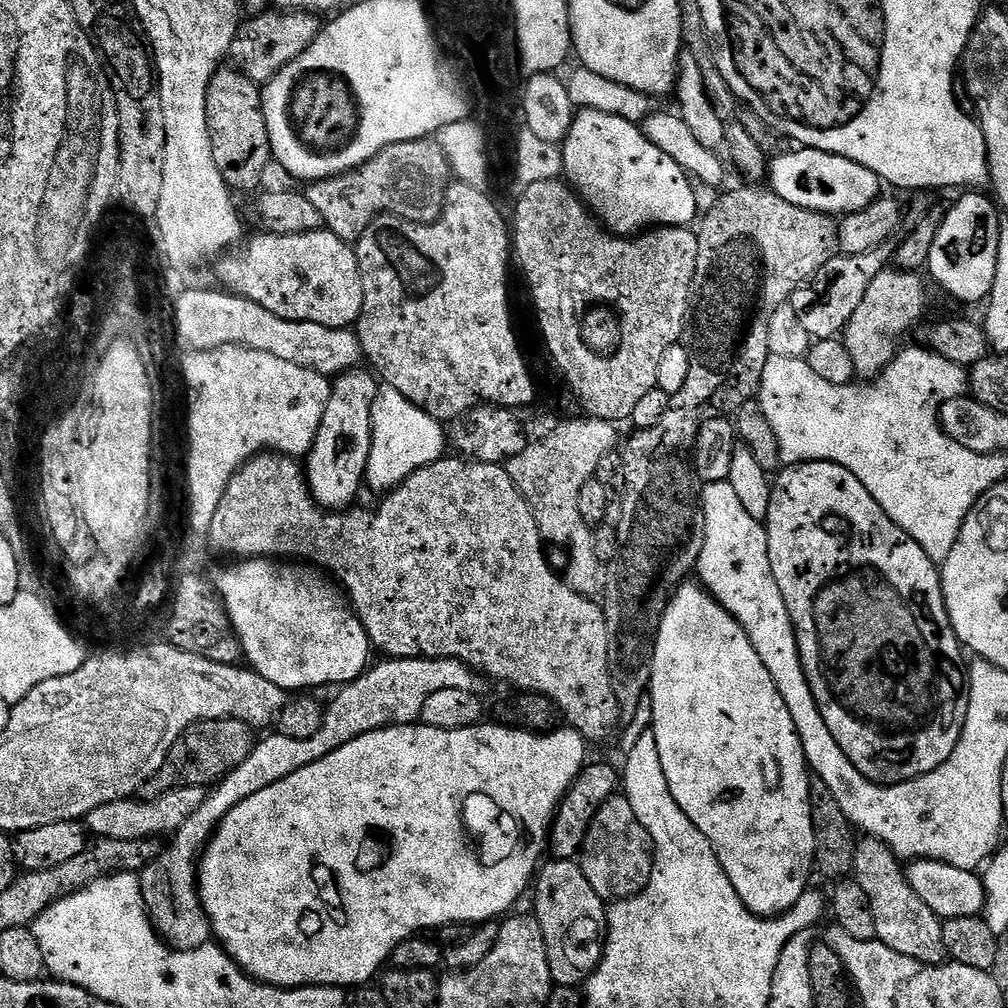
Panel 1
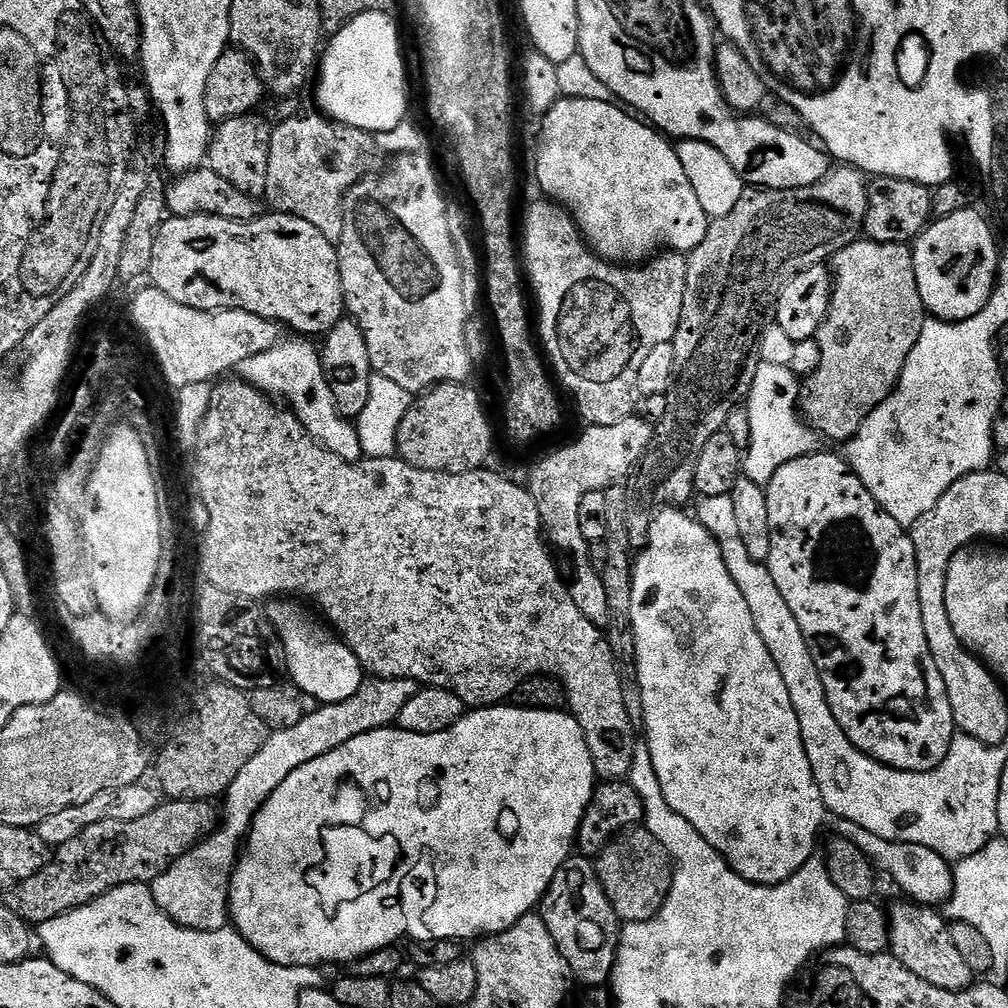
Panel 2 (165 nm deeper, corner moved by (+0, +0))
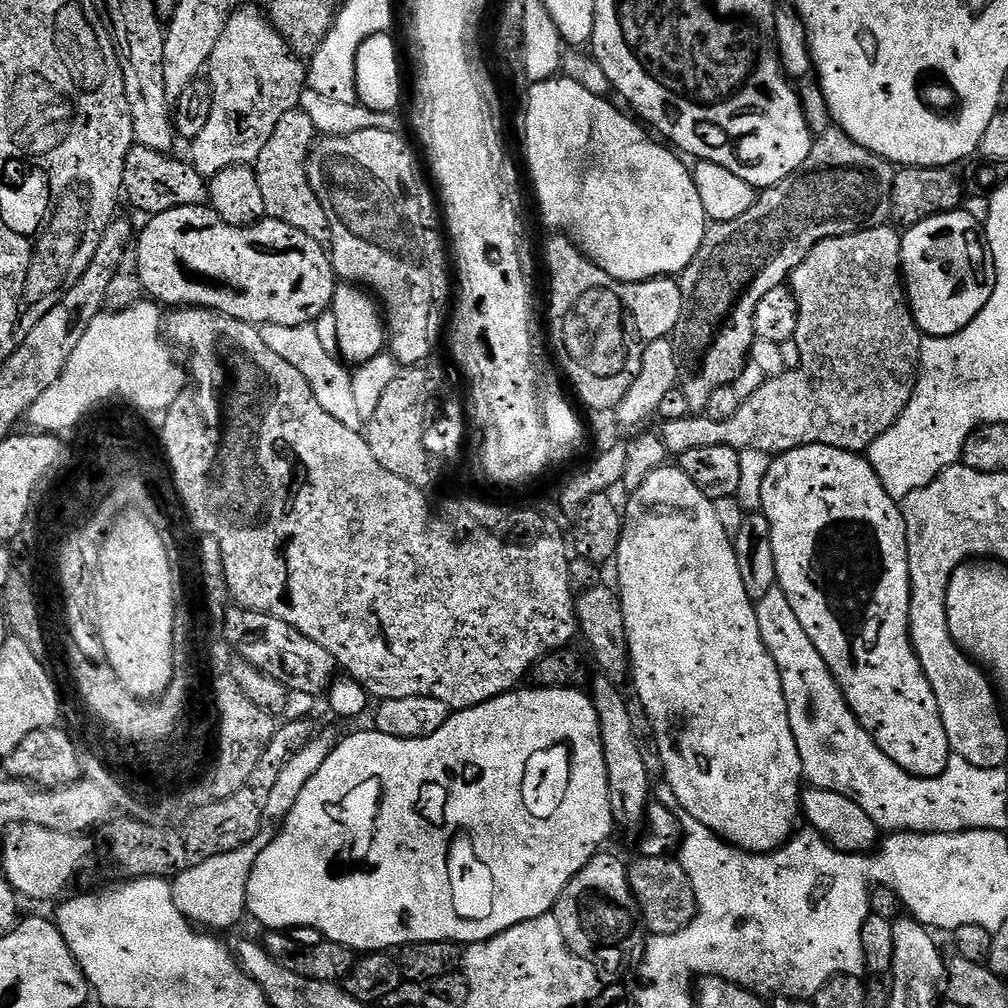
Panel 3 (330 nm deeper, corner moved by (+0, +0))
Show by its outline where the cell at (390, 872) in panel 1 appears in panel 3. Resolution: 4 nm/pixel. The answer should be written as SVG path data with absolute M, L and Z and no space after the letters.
M521 687L519 690L508 692L505 696L499 696L490 702L482 702L473 708L461 708L453 711L449 715L448 721L442 726L442 730L434 730L434 734L430 734L426 738L403 740L402 738L394 738L375 730L369 730L369 732L356 732L353 736L346 737L341 744L339 741L333 747L332 753L326 758L326 762L322 762L322 766L318 766L318 774L314 774L314 778L310 778L310 782L306 782L306 787L303 788L302 794L298 794L298 802L294 802L290 814L284 817L276 835L272 837L272 840L266 846L266 850L262 850L262 854L258 854L258 862L254 862L254 866L250 870L250 882L246 886L247 915L249 917L253 916L264 927L264 930L313 928L314 931L321 932L319 935L323 939L338 942L342 946L351 948L360 954L380 954L385 950L392 950L388 948L399 950L406 944L438 942L439 940L451 940L452 943L461 946L477 944L483 940L494 938L498 934L502 934L502 930L510 930L510 926L518 926L530 918L549 915L555 909L556 900L562 894L562 890L574 879L578 874L578 870L582 870L582 866L586 866L586 862L590 862L590 858L594 858L596 853L607 845L604 843L607 842L612 828L614 829L614 821L612 819L612 811L610 810L610 798L608 797L606 758L602 750L600 723L598 722L596 708L592 705L591 695L587 691L578 688L554 690L553 688L527 687Z

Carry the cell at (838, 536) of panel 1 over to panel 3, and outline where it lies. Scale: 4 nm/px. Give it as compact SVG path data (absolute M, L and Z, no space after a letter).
M811 444L795 448L775 457L766 470L766 478L762 482L762 494L758 501L762 515L768 520L770 538L774 542L774 566L776 567L776 583L786 594L790 607L802 622L802 630L806 630L810 642L814 642L814 650L822 654L822 662L830 670L830 674L838 682L853 716L870 734L870 738L902 770L911 776L934 778L941 776L948 765L950 749L946 738L946 726L942 726L942 714L938 710L938 698L934 698L934 690L922 670L922 662L918 662L918 654L910 638L910 562L908 561L908 543L906 542L906 522L901 505L882 486L878 474L872 469L872 463L863 455L846 450L838 450L821 444Z

